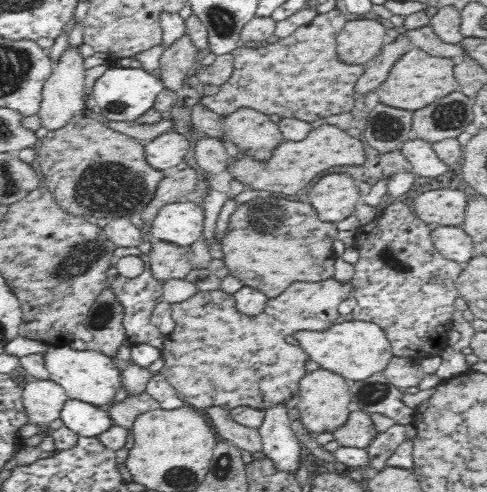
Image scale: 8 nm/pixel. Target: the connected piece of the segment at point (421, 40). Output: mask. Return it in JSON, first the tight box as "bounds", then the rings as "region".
{"bounds":[401,25,466,58],"region":[[[430,25],[423,26],[412,31],[401,30],[404,35],[408,36],[412,47],[422,49],[425,53],[436,57],[451,58],[456,55],[465,55],[466,51],[459,44],[448,44],[441,41]]]}

